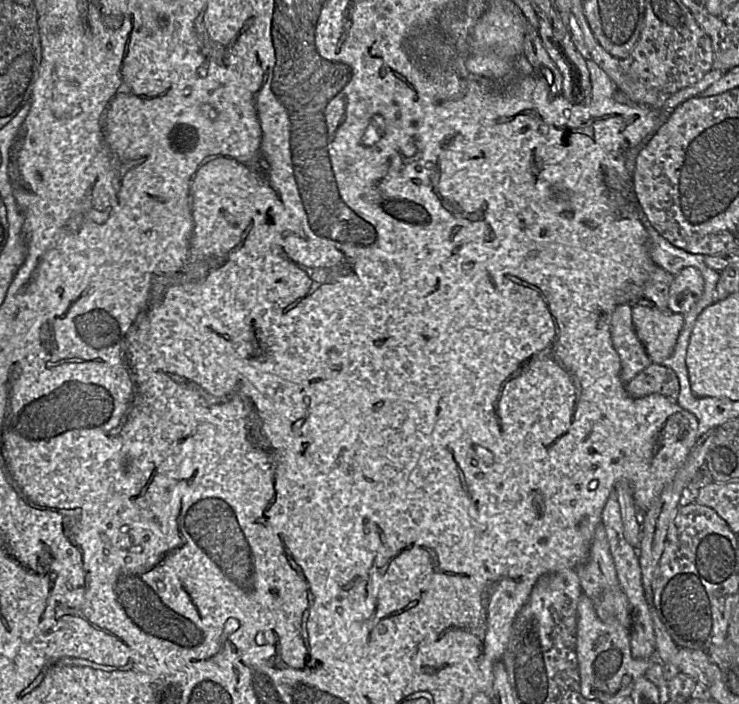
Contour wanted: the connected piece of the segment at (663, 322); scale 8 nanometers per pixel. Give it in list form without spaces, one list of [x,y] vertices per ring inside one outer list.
[[[632,306],[632,321],[652,363],[664,365],[675,348],[684,315],[646,306]]]

